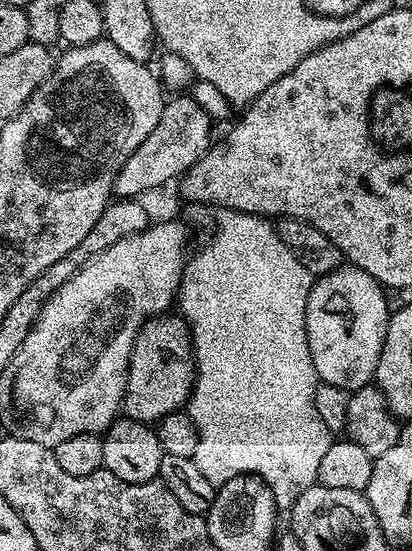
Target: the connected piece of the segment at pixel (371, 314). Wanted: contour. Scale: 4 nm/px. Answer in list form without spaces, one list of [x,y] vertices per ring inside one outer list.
[[[353,265],[340,266],[332,273],[315,278],[306,306],[306,336],[319,380],[347,389],[367,386],[368,381],[373,380],[374,364],[380,361],[380,349],[384,345],[382,332],[386,330],[391,313],[389,306],[382,307],[385,294],[382,284],[375,283],[373,277],[365,275],[364,269]]]

